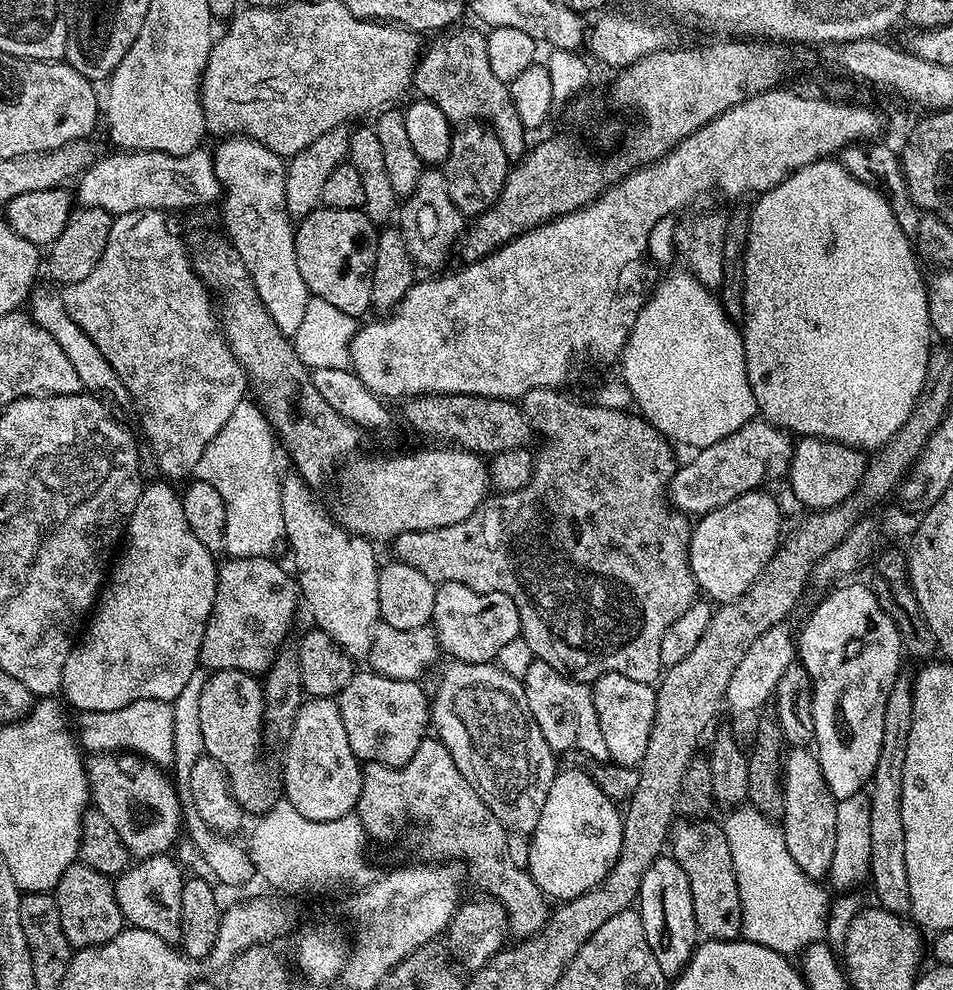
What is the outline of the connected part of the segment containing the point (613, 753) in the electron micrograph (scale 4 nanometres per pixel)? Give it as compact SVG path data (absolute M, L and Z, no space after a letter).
M607 672L596 677L590 691L594 698L594 710L598 710L598 726L602 726L602 738L606 738L608 760L621 768L636 768L646 754L650 730L654 726L655 687L634 682L634 678L626 678L626 674Z

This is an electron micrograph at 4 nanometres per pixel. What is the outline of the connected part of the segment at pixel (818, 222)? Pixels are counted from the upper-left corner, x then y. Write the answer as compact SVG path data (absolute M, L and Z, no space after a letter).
M832 158L802 166L769 192L759 193L756 202L752 225L748 228L748 246L743 249L746 278L742 335L746 374L759 415L800 438L819 436L822 440L837 440L839 444L849 444L861 450L880 448L887 440L894 438L894 434L902 430L906 418L910 418L918 402L922 382L926 382L926 362L934 347L934 329L928 313L928 288L925 277L920 277L920 268L916 265L918 256L913 241L904 233L902 226L898 226L898 218L894 218L894 210L883 192L871 184L863 184L845 170L843 164Z

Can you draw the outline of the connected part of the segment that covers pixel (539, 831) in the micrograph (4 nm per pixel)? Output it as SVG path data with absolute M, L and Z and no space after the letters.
M583 767L557 771L554 782L550 782L538 826L530 833L528 873L545 897L556 902L578 898L610 874L620 853L621 835L622 812L617 801L610 799Z

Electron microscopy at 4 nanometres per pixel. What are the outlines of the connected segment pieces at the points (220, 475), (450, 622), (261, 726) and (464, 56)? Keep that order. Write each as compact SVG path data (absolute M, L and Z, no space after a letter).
M245 402L235 408L234 414L230 414L226 426L222 426L222 430L218 430L218 434L206 446L206 450L198 462L194 473L195 479L210 482L210 486L214 486L214 490L218 490L218 494L222 494L222 502L226 506L223 551L228 552L229 557L271 557L272 551L284 540L284 519L282 518L282 498L280 497L281 477L276 476L276 448L278 452L274 429L269 424L263 407L256 402Z
M458 582L439 585L434 594L434 606L430 613L430 627L436 633L441 653L461 664L486 664L499 657L506 642L514 642L520 636L518 606L501 592L479 592Z
M222 668L213 671L207 677L202 686L202 699L198 702L198 722L202 726L202 742L204 751L228 776L228 785L232 791L235 803L244 809L245 813L259 818L265 812L271 810L274 805L282 799L282 776L264 761L264 752L260 749L262 745L262 733L266 727L264 721L264 705L266 699L261 681L251 672L239 672Z
M453 27L451 30L445 31L443 34L437 35L432 45L425 47L420 53L420 58L416 62L416 69L412 72L413 89L417 88L419 95L423 99L428 100L434 106L438 106L438 110L442 110L442 114L446 114L446 118L453 125L463 126L469 122L483 122L494 130L494 134L498 134L498 138L502 142L502 146L526 146L526 129L522 118L518 118L518 110L514 110L514 102L510 98L510 90L507 84L503 84L501 80L494 74L494 70L490 70L490 57L486 54L487 35L479 27L476 28L460 28Z

